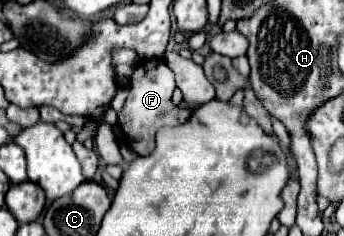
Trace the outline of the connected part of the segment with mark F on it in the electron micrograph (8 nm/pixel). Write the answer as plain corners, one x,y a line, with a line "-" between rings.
150,59
146,63
142,63
130,79
130,95
128,95
122,111
118,113
118,125
128,143
144,143
144,155
150,155
154,151
156,129
182,125
192,115
192,109
178,107
172,103
174,89
176,89
176,85
172,79
172,71
166,65
166,61
160,61
160,59

